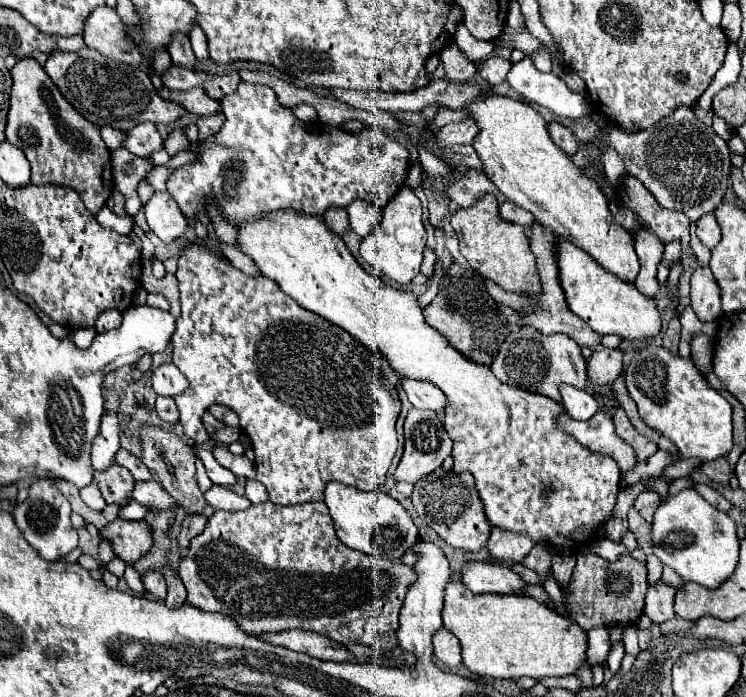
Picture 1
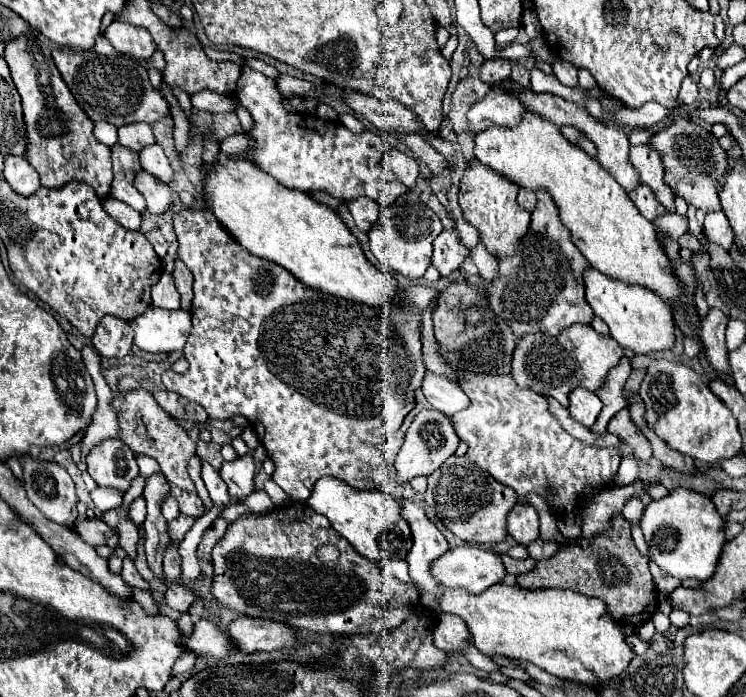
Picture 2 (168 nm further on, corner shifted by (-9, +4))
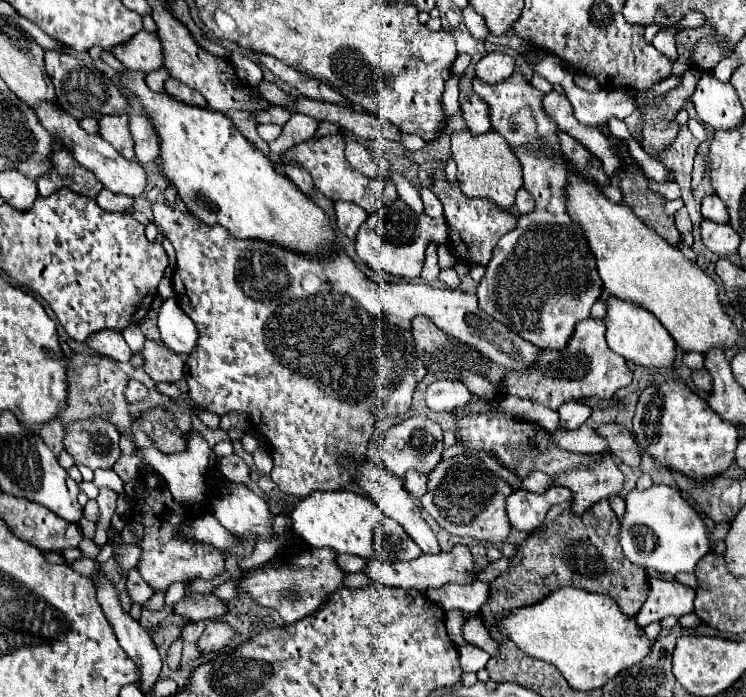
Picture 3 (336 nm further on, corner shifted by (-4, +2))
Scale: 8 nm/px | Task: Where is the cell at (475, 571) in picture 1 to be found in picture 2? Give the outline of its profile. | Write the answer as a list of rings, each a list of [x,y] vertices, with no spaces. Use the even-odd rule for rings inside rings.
[[[479,546],[451,548],[443,558],[435,560],[433,574],[443,588],[467,588],[473,594],[485,592],[489,586],[503,582],[507,570],[501,556]]]

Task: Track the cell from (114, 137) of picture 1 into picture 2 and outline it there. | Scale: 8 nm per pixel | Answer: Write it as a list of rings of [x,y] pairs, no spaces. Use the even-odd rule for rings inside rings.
[[[97,122],[95,124],[95,138],[107,146],[113,146],[117,142],[117,128],[109,122]]]

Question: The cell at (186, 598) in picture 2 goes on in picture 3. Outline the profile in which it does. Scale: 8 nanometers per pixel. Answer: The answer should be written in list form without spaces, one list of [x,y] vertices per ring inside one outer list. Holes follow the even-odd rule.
[[[188,594],[182,602],[174,606],[174,612],[180,616],[186,616],[194,622],[198,620],[214,620],[226,612],[226,602],[216,598],[214,594],[202,596],[202,594]]]

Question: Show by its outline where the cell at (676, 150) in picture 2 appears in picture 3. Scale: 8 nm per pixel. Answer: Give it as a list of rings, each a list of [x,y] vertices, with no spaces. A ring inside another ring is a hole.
[[[716,194],[705,196],[702,199],[701,212],[704,212],[704,218],[708,218],[712,222],[720,222],[720,224],[728,224],[730,222],[728,208]]]

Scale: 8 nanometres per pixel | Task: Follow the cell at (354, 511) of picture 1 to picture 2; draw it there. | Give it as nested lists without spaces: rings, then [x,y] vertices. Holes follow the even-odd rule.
[[[321,478],[315,484],[311,498],[307,500],[315,512],[329,518],[331,526],[345,538],[349,544],[371,560],[391,560],[405,558],[413,546],[411,528],[401,514],[401,506],[395,498],[381,490],[357,490],[339,478]]]

